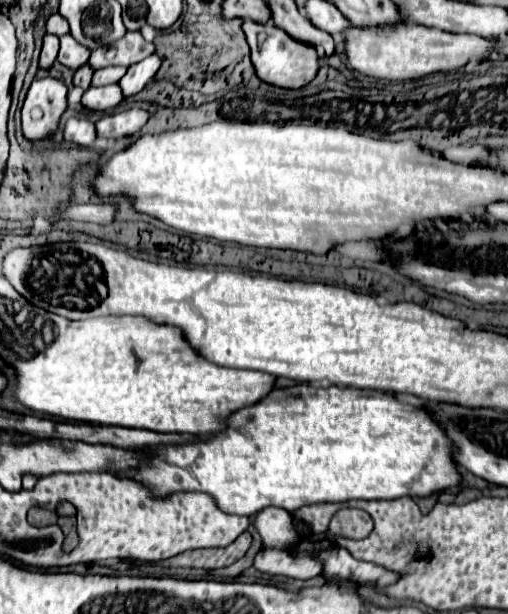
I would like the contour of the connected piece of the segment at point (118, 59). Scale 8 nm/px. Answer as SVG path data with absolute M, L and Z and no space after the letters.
M127 32L123 38L115 40L111 46L103 46L103 48L95 48L91 52L89 64L99 70L105 66L129 66L135 64L143 58L147 58L147 54L155 52L155 46L143 40L143 36L139 32Z

